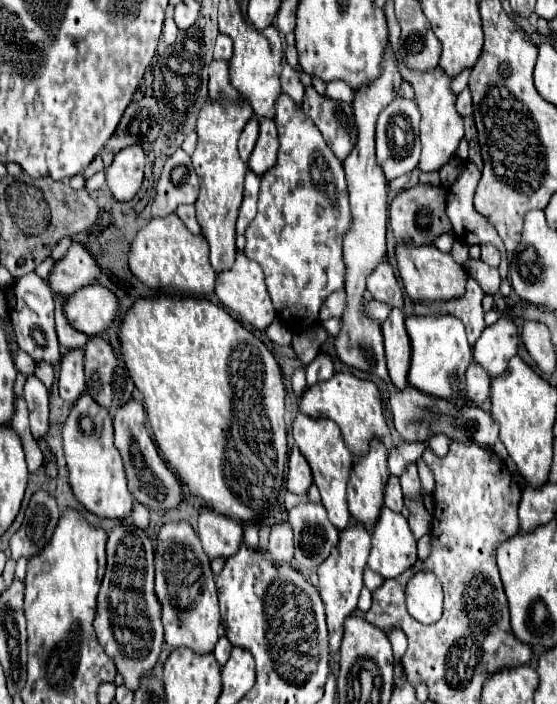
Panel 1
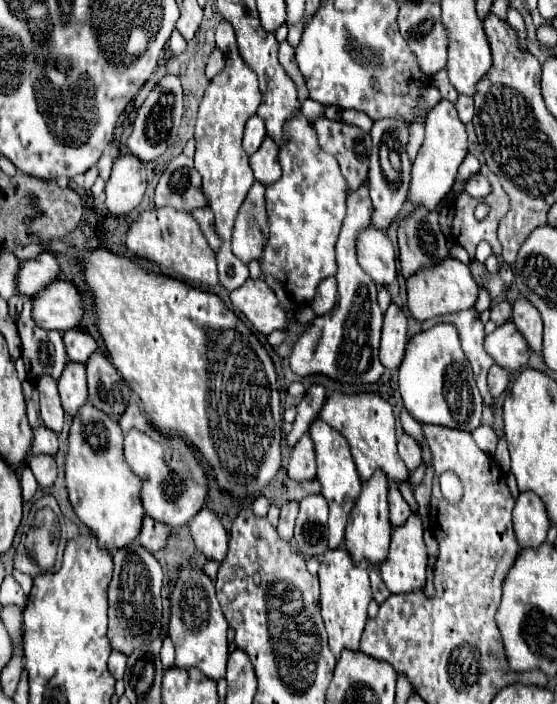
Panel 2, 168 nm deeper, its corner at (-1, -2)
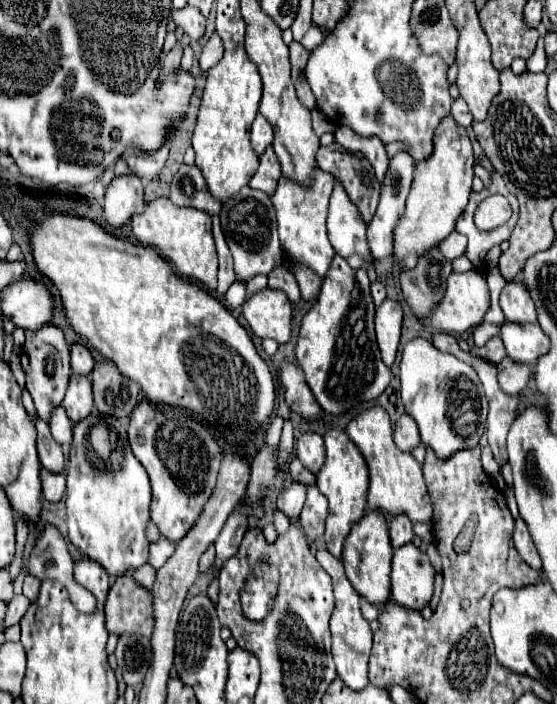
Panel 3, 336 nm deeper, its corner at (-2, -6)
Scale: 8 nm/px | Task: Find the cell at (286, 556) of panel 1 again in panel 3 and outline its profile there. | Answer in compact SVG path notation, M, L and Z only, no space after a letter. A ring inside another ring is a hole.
M295 481L285 483L285 487L277 497L277 509L283 511L291 521L295 521L303 509L303 503L305 503L305 485Z

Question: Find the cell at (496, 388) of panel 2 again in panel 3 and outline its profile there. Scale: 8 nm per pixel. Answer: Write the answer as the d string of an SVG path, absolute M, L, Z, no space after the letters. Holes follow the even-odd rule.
M505 357L497 365L497 371L499 371L499 385L501 385L501 389L505 389L505 393L511 393L511 395L521 393L525 389L527 381L533 375L533 367L531 365L523 365L523 363L511 361L509 357Z

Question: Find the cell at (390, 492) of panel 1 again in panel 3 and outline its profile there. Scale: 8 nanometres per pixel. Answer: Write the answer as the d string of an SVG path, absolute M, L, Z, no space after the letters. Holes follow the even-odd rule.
M397 517L397 521L389 521L389 537L395 549L413 543L415 533L413 533L411 521L405 521L405 517Z

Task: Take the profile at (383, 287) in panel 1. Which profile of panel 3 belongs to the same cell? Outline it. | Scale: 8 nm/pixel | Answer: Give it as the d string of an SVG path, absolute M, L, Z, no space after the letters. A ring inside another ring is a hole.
M335 179L331 199L329 199L329 217L327 217L327 231L333 249L341 257L349 257L351 253L359 253L367 257L373 265L373 257L367 245L367 225L357 213L357 207L351 203L347 191L343 189L341 181Z

